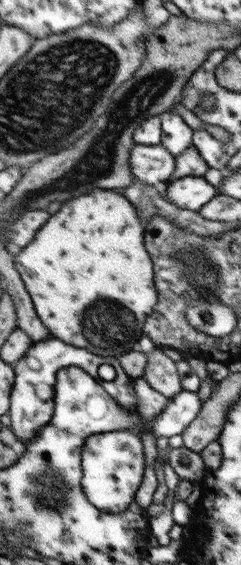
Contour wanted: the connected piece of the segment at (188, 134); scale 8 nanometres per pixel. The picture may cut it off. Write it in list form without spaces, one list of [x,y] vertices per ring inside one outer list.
[[[171,108],[159,115],[159,123],[161,128],[159,144],[170,152],[172,157],[182,155],[192,145],[194,131],[176,113],[172,113]]]

